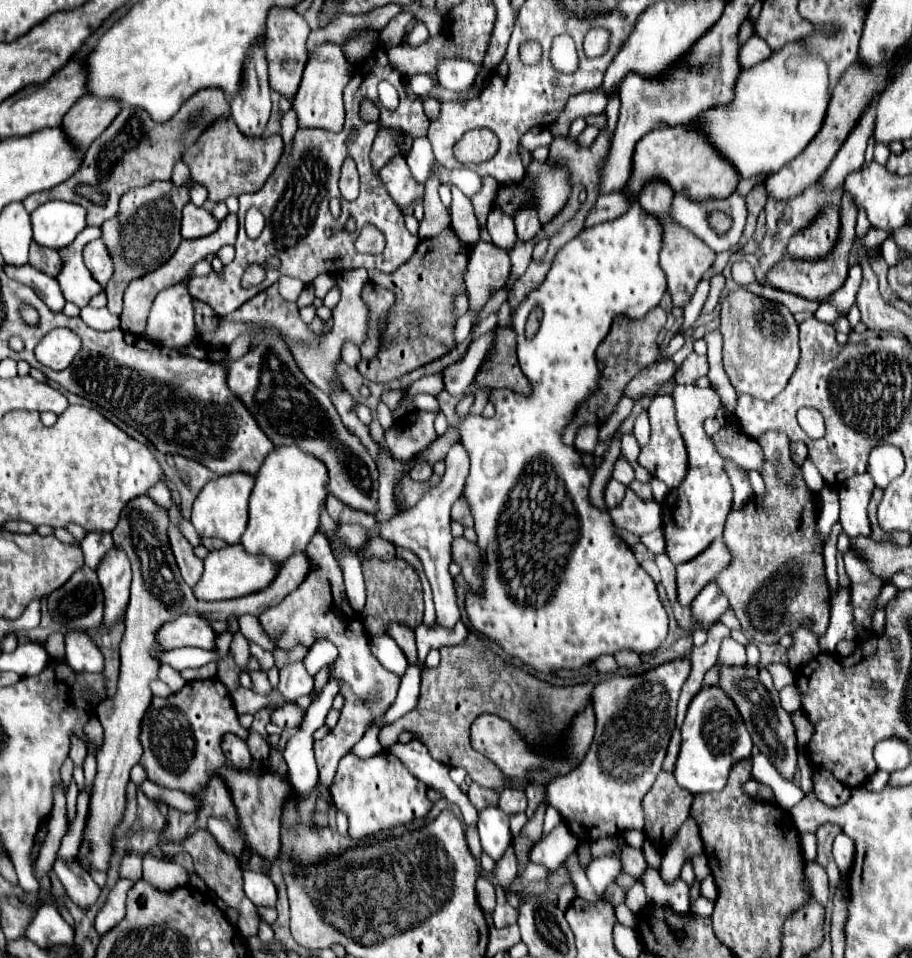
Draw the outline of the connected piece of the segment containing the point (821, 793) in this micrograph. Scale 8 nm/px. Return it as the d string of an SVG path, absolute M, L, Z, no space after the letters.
M815 769L813 783L815 783L817 799L827 807L839 807L851 795L851 789L847 785L839 785L839 781L835 781L825 769Z

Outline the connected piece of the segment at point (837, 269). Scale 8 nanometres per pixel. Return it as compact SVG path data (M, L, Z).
M843 193L839 213L841 213L839 239L829 255L825 255L821 259L813 259L813 261L785 257L775 267L769 269L769 273L765 277L765 285L779 289L779 291L785 291L785 293L799 295L799 297L809 299L809 301L819 301L819 303L827 301L837 289L841 289L845 279L847 279L847 271L849 271L849 251L851 251L851 245L855 239L855 217L857 217L857 205L849 193Z

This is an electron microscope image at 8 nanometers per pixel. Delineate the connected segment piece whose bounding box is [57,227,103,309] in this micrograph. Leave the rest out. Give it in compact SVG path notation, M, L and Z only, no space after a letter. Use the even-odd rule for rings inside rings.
M87 227L69 247L61 249L63 269L57 281L61 285L65 301L75 303L79 309L87 307L89 301L103 291L103 287L91 277L89 269L83 265L83 257L81 257L81 249L85 247L85 243L99 237L101 237L101 227Z

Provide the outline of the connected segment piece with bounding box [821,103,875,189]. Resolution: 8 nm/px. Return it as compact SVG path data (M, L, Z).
M871 103L871 107L867 109L867 113L863 113L859 125L851 131L851 135L847 137L847 141L839 149L837 157L833 159L833 163L825 171L825 175L823 175L821 181L823 181L823 185L827 189L839 187L849 173L853 173L855 169L863 167L865 147L867 147L869 135L873 133L871 131L873 125L875 125L875 103Z

